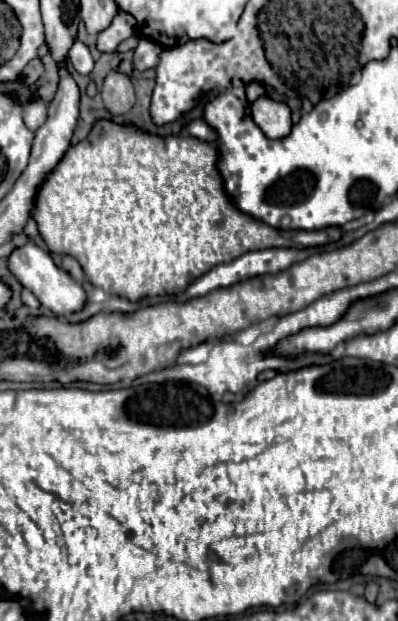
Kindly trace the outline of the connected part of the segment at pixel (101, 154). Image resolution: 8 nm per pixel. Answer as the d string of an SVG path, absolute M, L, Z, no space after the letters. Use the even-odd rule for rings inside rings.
M133 124L117 128L119 130L113 130L113 134L101 136L101 144L81 140L71 146L65 152L65 158L61 158L61 166L45 178L45 186L41 186L41 194L37 194L31 214L49 252L73 256L95 288L131 302L137 302L143 296L181 292L209 268L255 250L255 230L257 250L295 246L293 230L285 232L271 228L265 222L255 222L229 202L215 166L217 152L209 142L191 136L157 136Z

